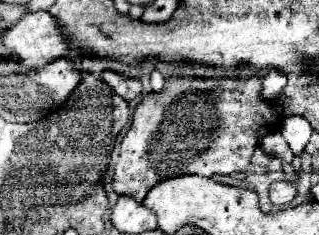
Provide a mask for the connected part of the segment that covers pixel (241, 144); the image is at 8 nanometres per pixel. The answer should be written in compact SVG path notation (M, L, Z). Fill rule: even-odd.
M169 78L165 80L165 90L161 94L147 94L135 108L129 130L123 136L119 160L115 166L111 188L121 196L131 196L137 202L143 202L145 194L153 184L173 178L179 174L233 174L245 172L249 168L251 156L259 140L281 128L283 116L277 112L273 102L259 98L259 86L263 78L249 80L201 80L201 78Z

